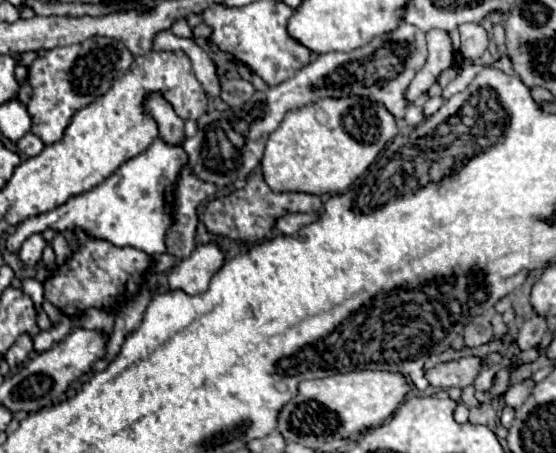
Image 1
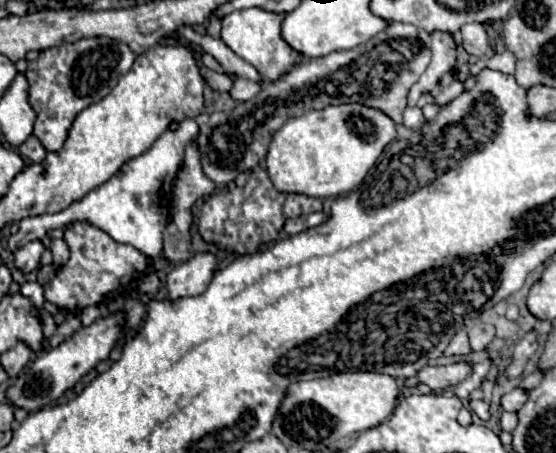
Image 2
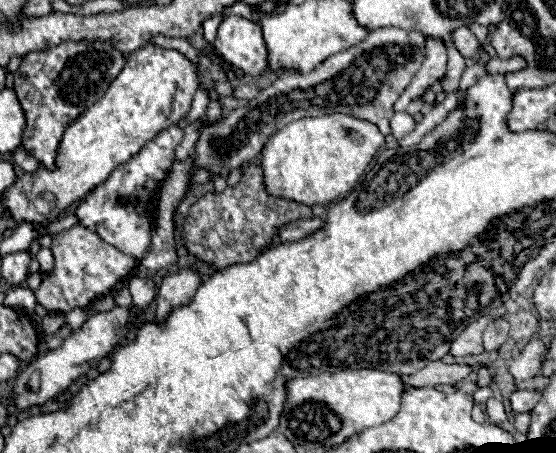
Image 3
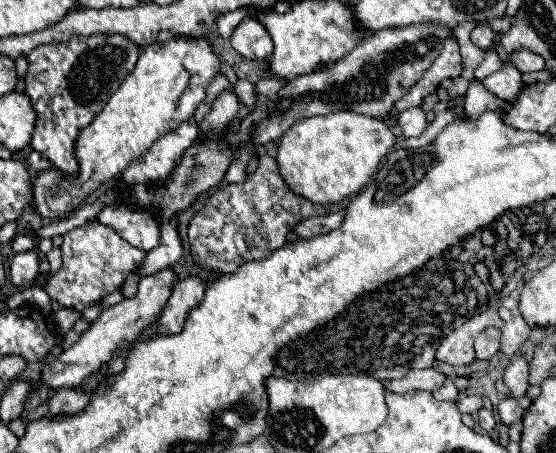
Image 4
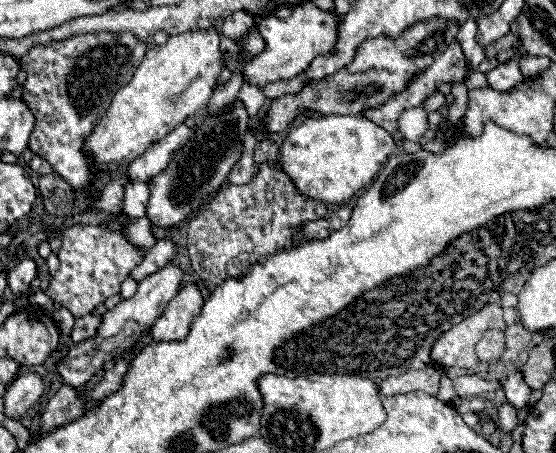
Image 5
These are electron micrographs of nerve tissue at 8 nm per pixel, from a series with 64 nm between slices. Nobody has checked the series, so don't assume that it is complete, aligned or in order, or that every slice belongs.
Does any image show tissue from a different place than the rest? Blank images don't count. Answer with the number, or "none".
none

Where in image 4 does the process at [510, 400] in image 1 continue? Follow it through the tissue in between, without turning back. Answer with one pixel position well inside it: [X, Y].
[511, 410]

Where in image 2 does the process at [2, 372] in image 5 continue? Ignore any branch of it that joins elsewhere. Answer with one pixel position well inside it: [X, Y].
[15, 360]

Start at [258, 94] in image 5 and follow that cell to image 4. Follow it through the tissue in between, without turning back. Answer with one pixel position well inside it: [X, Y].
[244, 90]

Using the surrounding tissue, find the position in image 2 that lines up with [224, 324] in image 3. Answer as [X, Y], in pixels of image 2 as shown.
[235, 320]

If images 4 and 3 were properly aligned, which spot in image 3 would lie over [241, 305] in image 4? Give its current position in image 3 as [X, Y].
[230, 309]

